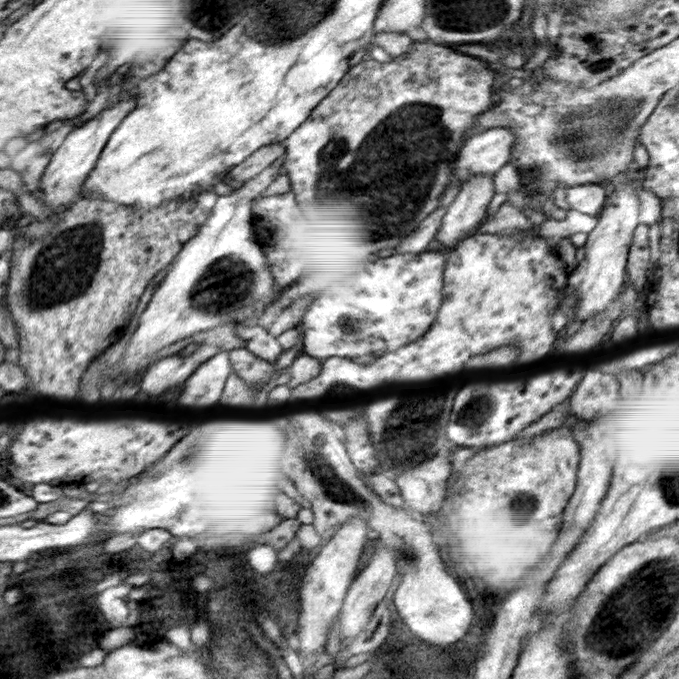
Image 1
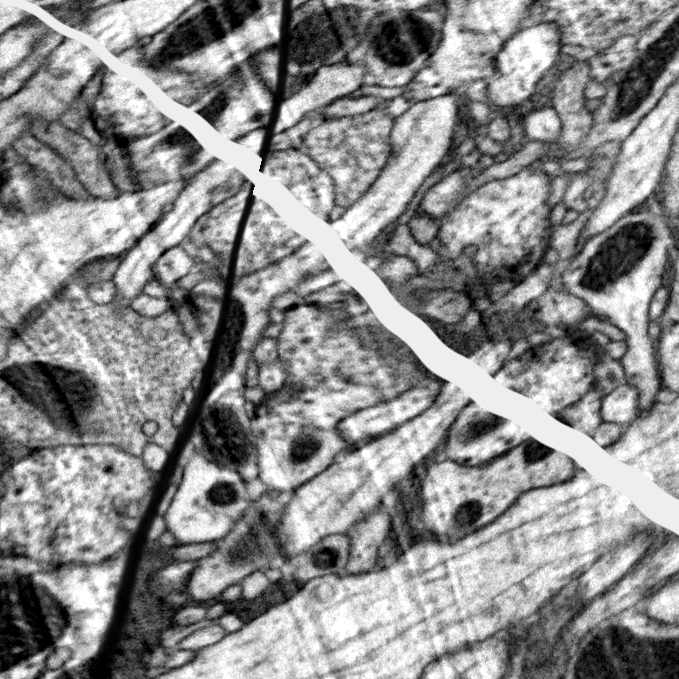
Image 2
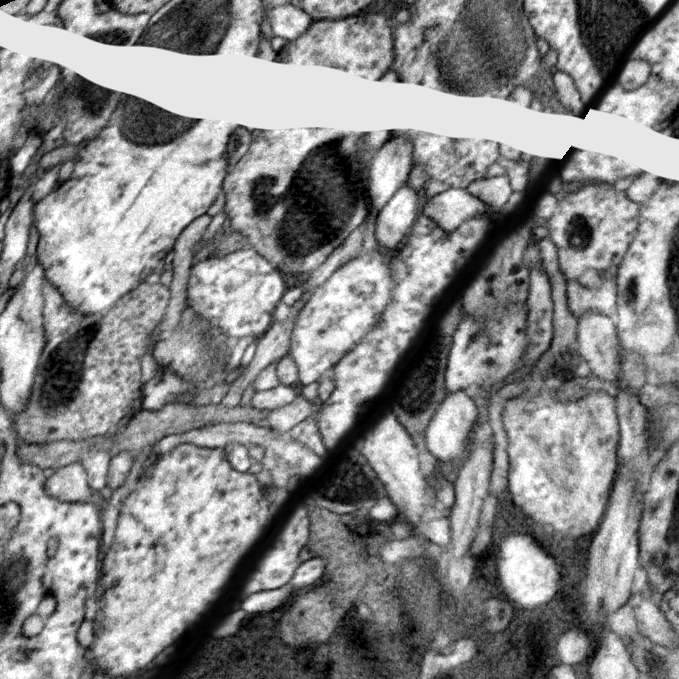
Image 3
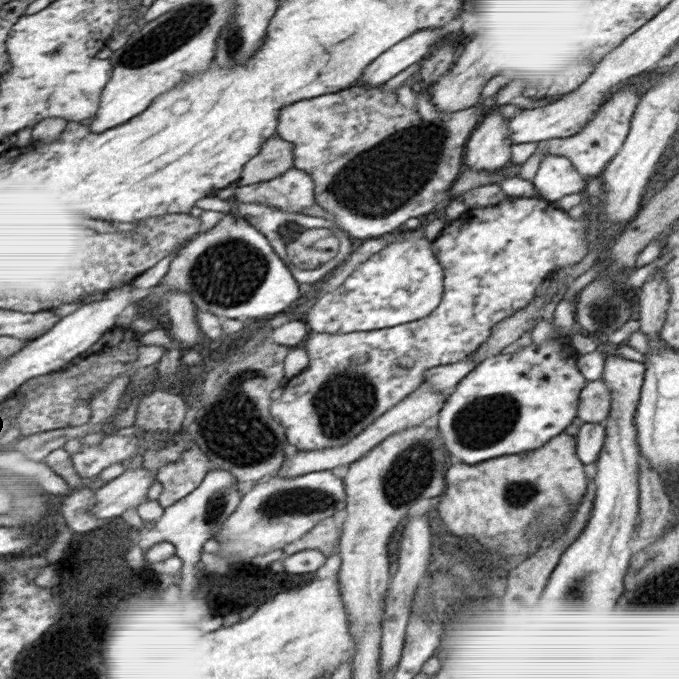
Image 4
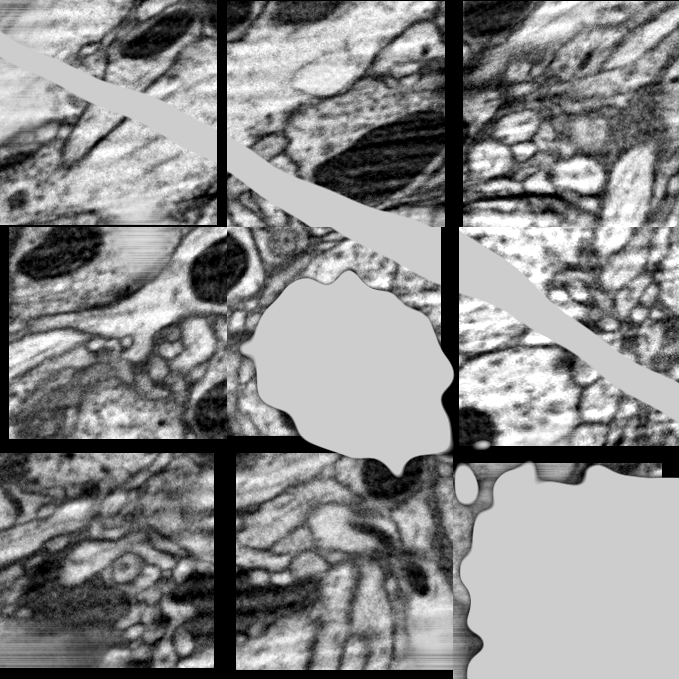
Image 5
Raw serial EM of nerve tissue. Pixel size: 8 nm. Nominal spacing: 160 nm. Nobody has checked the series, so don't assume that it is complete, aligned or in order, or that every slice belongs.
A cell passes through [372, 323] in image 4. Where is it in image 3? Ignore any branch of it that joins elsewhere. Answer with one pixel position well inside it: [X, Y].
[350, 303]

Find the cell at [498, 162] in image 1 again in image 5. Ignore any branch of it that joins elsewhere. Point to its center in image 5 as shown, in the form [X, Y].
[518, 126]

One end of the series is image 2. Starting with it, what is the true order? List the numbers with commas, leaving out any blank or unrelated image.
2, 4, 5, 1, 3

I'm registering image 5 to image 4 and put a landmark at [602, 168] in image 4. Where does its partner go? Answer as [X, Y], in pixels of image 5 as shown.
[616, 164]

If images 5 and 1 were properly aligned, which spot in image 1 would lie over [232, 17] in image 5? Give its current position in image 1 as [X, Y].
[227, 24]

